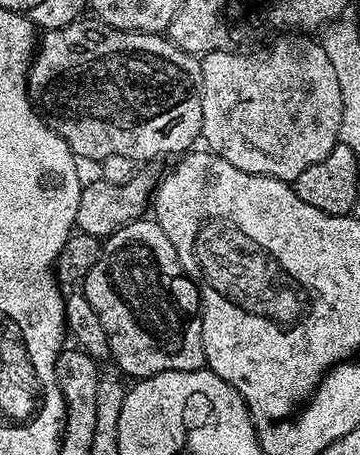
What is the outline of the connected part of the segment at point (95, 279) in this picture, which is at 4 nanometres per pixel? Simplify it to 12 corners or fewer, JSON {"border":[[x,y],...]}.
{"border":[[158,221],[106,238],[81,291],[110,360],[204,368],[199,287]]}

